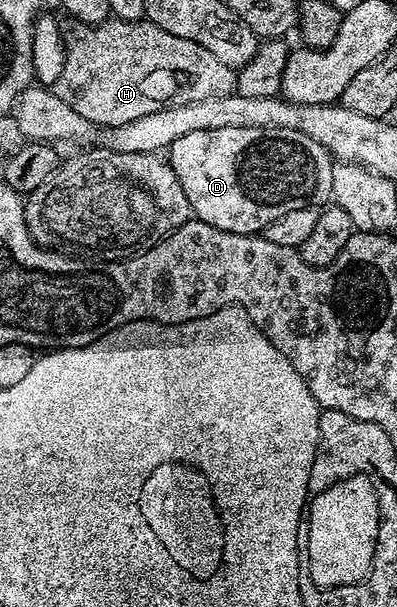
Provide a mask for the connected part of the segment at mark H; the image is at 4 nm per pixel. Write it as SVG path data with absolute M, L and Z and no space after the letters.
M108 19L101 22L100 25L86 25L75 21L63 33L63 49L63 70L60 71L55 85L53 84L53 92L65 103L69 103L69 107L73 107L73 111L77 111L77 115L81 115L81 119L85 119L92 127L110 127L121 123L133 123L133 119L141 119L141 115L153 115L153 111L166 109L176 99L178 104L184 105L185 103L193 103L197 99L224 97L236 92L236 70L221 63L221 59L217 59L217 55L213 55L213 51L205 51L205 47L201 47L197 43L189 43L189 39L177 39L177 35L169 35L169 31L161 31L161 27L157 27L146 19L141 21Z

